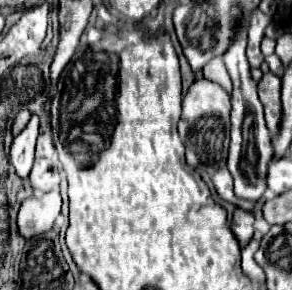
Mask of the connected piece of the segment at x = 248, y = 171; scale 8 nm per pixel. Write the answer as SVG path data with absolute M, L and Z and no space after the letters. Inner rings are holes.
M247 23L239 25L239 33L235 35L235 41L231 41L231 49L223 53L223 63L227 67L227 73L233 81L233 93L231 93L231 143L229 143L229 157L227 167L235 179L235 195L247 201L257 201L263 197L267 185L267 165L271 163L273 149L271 149L271 135L265 127L263 119L263 105L257 97L257 83L251 77L251 67L245 55L247 45Z

